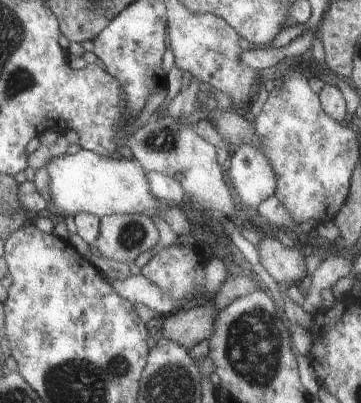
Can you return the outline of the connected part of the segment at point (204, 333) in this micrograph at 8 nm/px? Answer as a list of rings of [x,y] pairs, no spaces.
[[[209,301],[207,305],[201,305],[201,303],[195,303],[187,309],[177,309],[173,313],[169,313],[165,319],[163,319],[163,325],[161,325],[161,337],[163,339],[171,339],[175,343],[179,343],[185,351],[191,351],[195,345],[199,345],[201,341],[209,341],[209,337],[213,335],[213,321],[217,317],[217,309],[213,307],[215,301]]]

